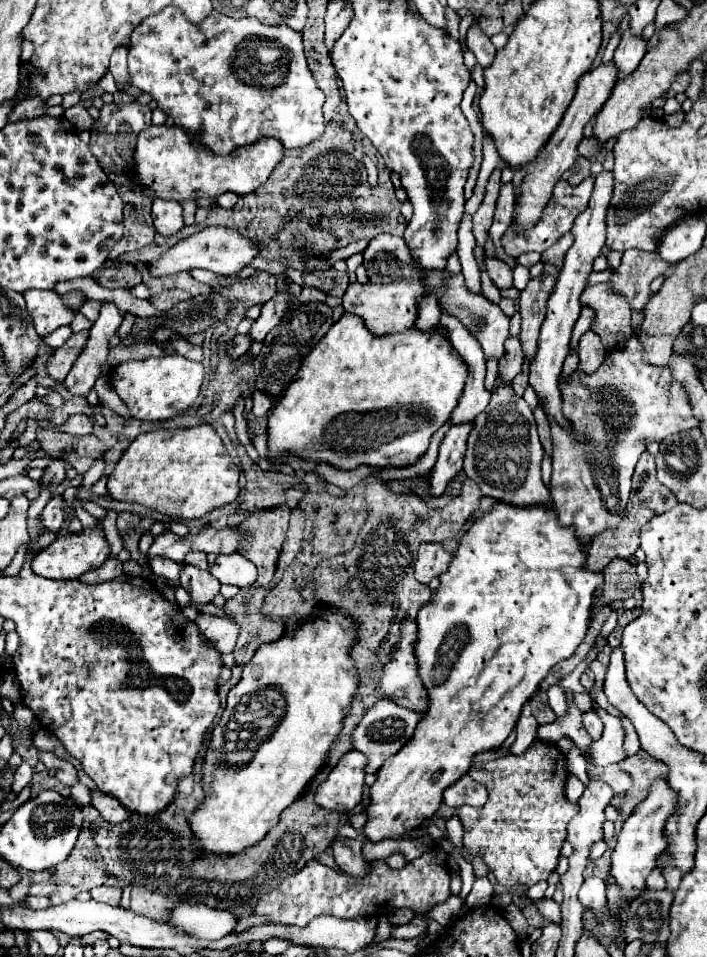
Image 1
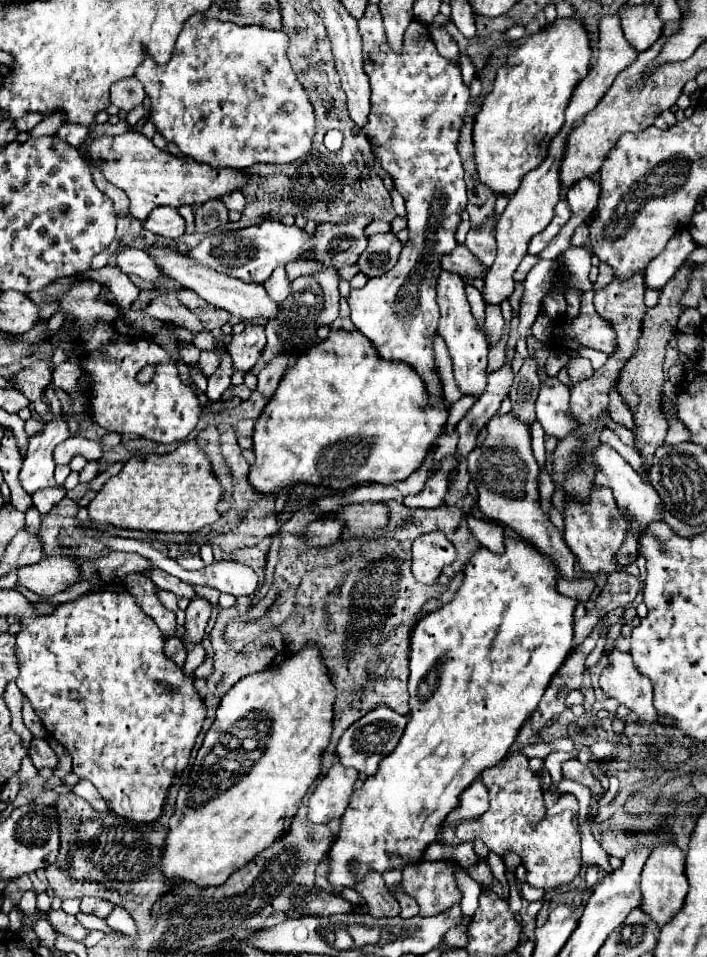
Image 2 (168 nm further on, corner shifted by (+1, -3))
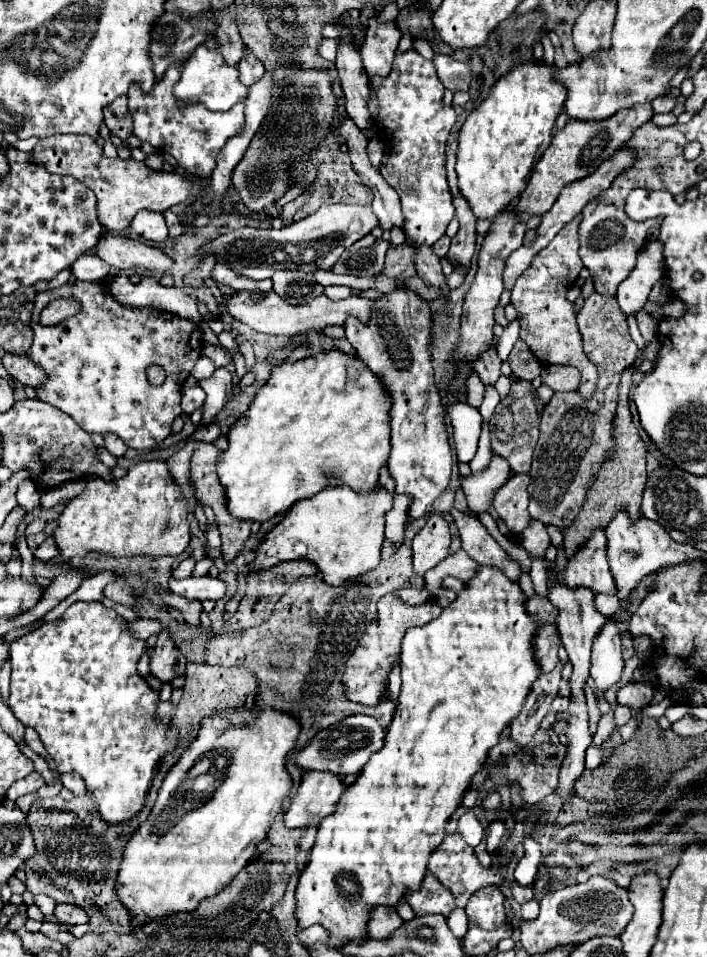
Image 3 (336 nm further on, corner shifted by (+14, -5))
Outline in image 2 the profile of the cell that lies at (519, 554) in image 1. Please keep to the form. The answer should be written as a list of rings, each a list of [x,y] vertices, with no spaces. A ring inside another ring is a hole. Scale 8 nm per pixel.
[[[505,536],[505,552],[503,554],[493,554],[487,548],[479,546],[475,550],[475,554],[471,556],[471,560],[465,564],[463,568],[463,582],[459,586],[459,590],[455,592],[453,600],[449,604],[445,604],[443,608],[423,616],[411,634],[411,676],[409,676],[409,706],[411,706],[411,718],[407,724],[407,730],[403,734],[403,738],[399,740],[399,746],[379,764],[379,770],[369,776],[365,780],[365,784],[351,796],[351,802],[347,806],[347,812],[341,818],[341,832],[335,840],[335,844],[329,850],[331,856],[331,870],[329,870],[329,882],[333,884],[333,892],[339,894],[341,888],[349,886],[353,888],[355,882],[359,878],[363,878],[363,874],[367,874],[367,870],[391,870],[397,868],[401,870],[409,860],[417,862],[423,854],[423,850],[427,848],[427,844],[437,842],[437,830],[443,824],[445,816],[457,808],[459,804],[459,794],[487,768],[495,766],[499,760],[503,760],[511,748],[511,744],[515,742],[515,736],[519,732],[519,728],[523,726],[523,722],[535,712],[551,676],[561,668],[561,664],[565,662],[565,658],[569,656],[569,652],[573,650],[573,612],[577,608],[577,600],[559,594],[557,590],[557,580],[559,580],[559,570],[555,568],[555,564],[549,560],[547,554],[539,552],[537,548],[533,548],[533,544],[525,542],[525,540],[515,540],[511,536]]]

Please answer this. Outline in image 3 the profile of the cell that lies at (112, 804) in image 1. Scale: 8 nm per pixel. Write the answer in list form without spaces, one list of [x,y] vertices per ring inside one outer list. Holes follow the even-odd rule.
[[[74,772],[62,774],[62,784],[64,784],[64,788],[68,788],[70,792],[74,792],[76,796],[84,796],[84,794],[86,794],[86,786],[84,786],[82,778],[80,778],[78,774],[74,774]]]

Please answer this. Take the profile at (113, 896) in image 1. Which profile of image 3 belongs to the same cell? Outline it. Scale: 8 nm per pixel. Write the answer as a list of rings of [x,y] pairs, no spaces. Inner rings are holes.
[[[56,904],[54,916],[62,924],[88,924],[88,914],[72,904]]]

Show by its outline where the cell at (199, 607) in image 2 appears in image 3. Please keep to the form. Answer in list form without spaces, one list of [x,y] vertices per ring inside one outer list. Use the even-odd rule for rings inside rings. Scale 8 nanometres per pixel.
[[[164,630],[158,634],[158,642],[150,656],[150,674],[158,678],[160,682],[172,682],[178,676],[184,676],[186,670],[186,658],[178,648],[172,646],[170,634]]]

